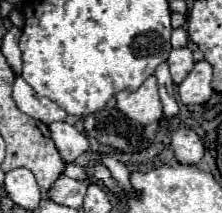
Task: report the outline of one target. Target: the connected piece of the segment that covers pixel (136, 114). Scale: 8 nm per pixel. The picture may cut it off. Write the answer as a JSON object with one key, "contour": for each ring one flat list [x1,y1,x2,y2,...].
{"contour":[[146,78,146,82,134,92,118,92,116,108,142,126,156,124,162,118,162,102,158,98,156,78]]}

